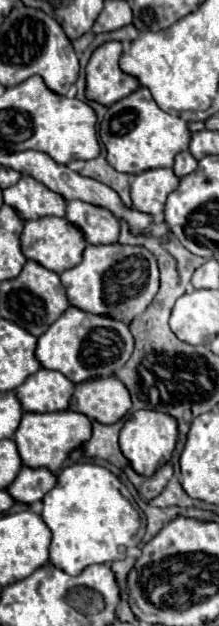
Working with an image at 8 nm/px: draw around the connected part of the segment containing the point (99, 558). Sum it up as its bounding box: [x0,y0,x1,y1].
[43,463,143,575]

